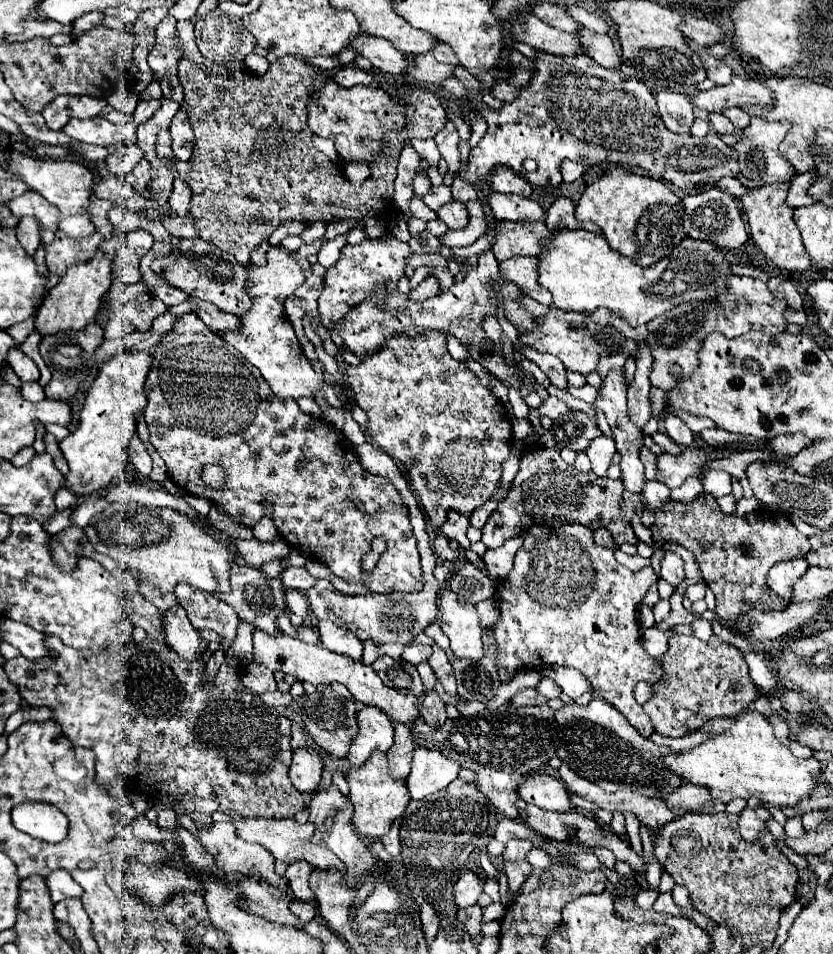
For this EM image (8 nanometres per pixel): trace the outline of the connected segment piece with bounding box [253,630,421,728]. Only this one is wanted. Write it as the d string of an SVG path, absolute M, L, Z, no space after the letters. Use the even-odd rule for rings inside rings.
M261 630L253 632L253 660L267 666L269 670L277 672L283 670L285 674L295 676L299 682L309 682L313 686L317 684L331 684L331 682L339 682L343 684L357 702L365 704L365 706L377 706L381 708L393 722L401 722L405 726L413 726L419 718L419 702L421 696L403 696L393 688L387 688L381 678L375 674L375 670L371 666L365 666L363 662L351 660L347 656L329 652L325 646L311 646L305 644L297 638L291 638L287 634L277 634L277 636L267 636Z

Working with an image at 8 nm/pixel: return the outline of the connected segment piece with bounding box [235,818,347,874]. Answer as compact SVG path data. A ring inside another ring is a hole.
M235 820L237 826L237 834L247 840L247 842L257 842L261 846L265 846L273 856L275 856L275 870L279 874L285 874L287 866L291 862L299 862L299 860L307 860L313 868L317 870L343 870L347 872L347 866L341 864L339 858L335 858L335 854L329 848L323 848L319 844L311 842L311 836L315 832L313 822L305 822L305 824L295 824L291 820Z

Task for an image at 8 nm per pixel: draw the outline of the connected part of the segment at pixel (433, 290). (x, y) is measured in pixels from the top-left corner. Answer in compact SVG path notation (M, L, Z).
M429 276L429 278L425 278L417 288L413 288L413 290L409 292L409 298L423 302L423 300L427 300L427 298L435 298L439 292L441 292L439 280L433 278L433 276Z

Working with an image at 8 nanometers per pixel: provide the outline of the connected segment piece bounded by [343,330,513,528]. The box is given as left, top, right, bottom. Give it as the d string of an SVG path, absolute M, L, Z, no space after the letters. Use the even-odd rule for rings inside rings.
M427 330L415 340L399 336L389 340L377 354L365 356L359 366L345 366L343 372L355 402L367 412L371 442L405 466L413 494L421 502L431 526L441 526L451 510L471 516L475 508L491 500L501 478L501 460L509 456L513 444L511 422L501 400L479 384L467 362L451 358L443 334Z

